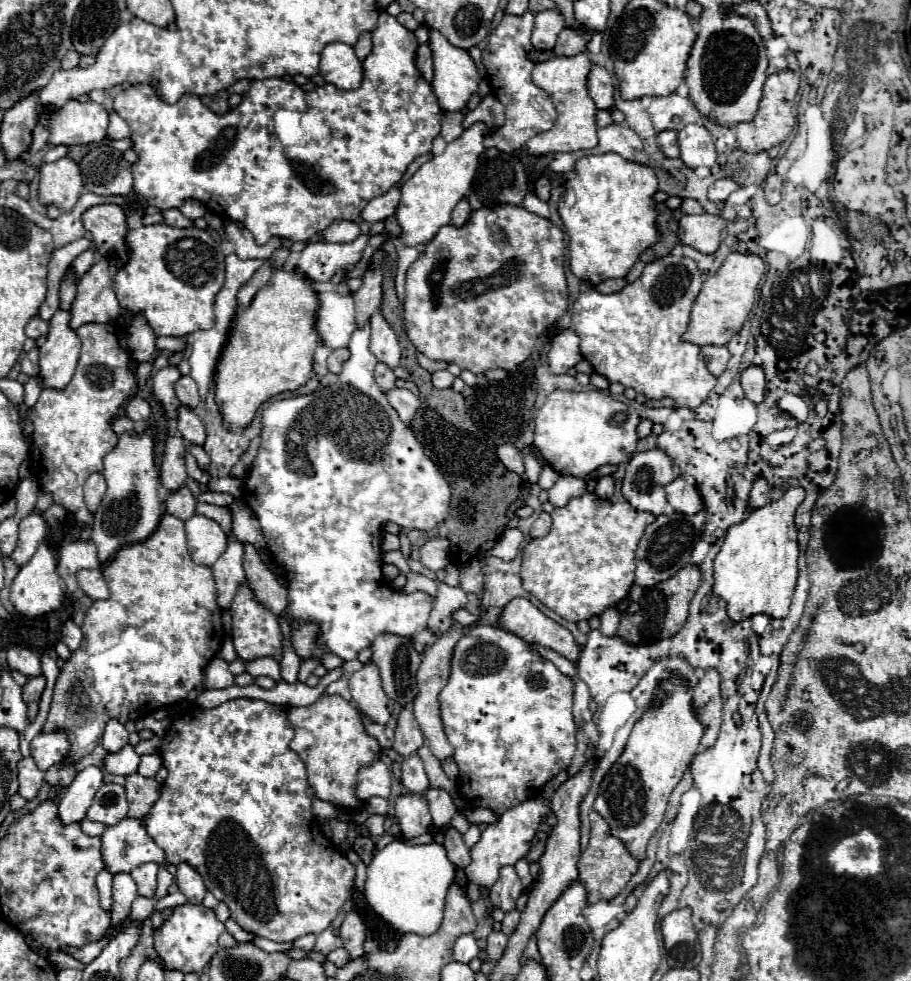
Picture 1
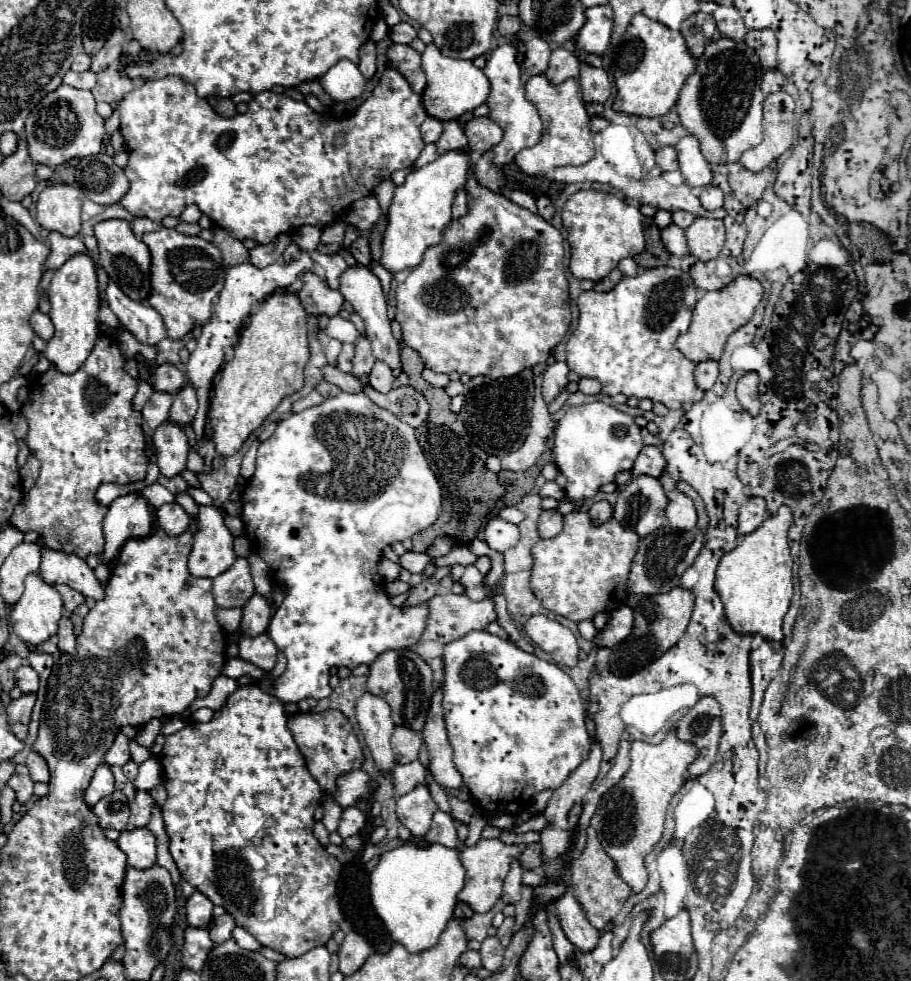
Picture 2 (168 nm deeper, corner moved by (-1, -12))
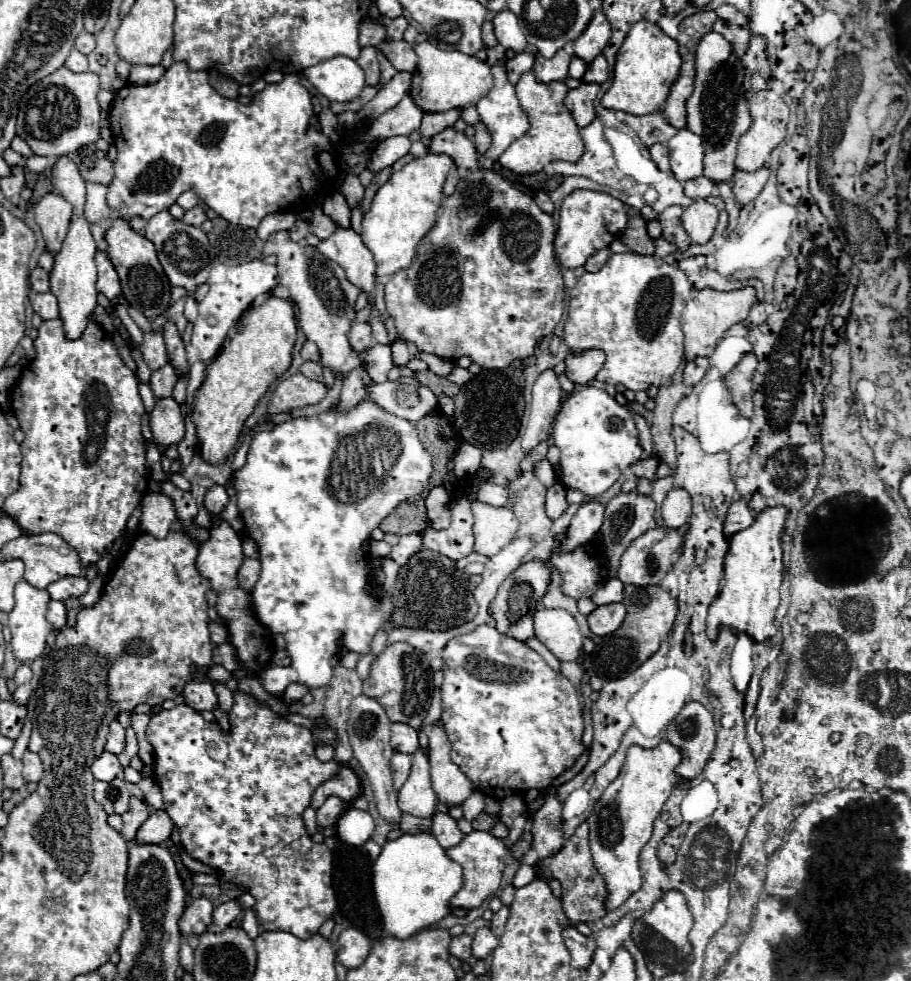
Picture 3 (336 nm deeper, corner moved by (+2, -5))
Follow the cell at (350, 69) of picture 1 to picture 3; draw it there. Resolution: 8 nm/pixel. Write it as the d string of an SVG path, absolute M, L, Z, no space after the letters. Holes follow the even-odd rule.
M332 57L304 71L316 91L330 101L352 101L364 89L362 67L348 57Z

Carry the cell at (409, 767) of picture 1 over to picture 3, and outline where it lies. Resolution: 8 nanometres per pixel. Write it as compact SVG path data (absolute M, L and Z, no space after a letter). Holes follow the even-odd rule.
M404 753L392 755L392 775L394 775L396 791L406 783L410 775L410 767L412 767L412 755L404 755Z

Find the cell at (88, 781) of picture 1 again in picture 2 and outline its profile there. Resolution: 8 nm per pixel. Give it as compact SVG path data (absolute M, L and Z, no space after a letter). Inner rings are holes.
M99 764L93 778L91 778L91 784L85 792L85 802L89 806L93 806L95 802L99 802L103 796L111 794L115 790L115 780L113 780L113 772L107 764Z

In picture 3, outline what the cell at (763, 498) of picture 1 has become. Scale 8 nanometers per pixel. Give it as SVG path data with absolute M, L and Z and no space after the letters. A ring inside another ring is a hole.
M738 499L728 509L728 515L726 515L726 521L724 521L724 535L732 537L734 533L750 527L752 523L754 523L754 513L750 511L746 501Z

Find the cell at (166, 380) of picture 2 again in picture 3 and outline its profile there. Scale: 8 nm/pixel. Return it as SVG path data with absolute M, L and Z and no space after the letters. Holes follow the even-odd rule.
M146 333L144 335L142 353L144 353L144 359L152 371L158 371L160 367L164 367L168 363L166 343L164 343L164 337L160 333Z

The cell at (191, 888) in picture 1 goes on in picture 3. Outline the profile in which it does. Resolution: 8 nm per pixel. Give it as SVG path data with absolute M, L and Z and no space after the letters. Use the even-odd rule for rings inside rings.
M208 897L194 899L180 917L180 933L186 937L204 933L212 921L212 911L214 911L214 905Z

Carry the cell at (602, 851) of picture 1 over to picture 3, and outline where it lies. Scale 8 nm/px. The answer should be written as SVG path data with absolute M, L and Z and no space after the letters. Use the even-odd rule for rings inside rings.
M582 823L576 833L566 841L566 845L562 847L562 851L558 851L558 855L552 855L546 861L536 863L534 867L538 867L536 875L538 879L546 879L546 877L554 877L562 883L562 907L566 917L570 919L570 923L590 923L594 919L602 919L608 909L606 909L606 897L608 897L608 889L606 889L606 881L604 877L598 873L598 869L592 863L592 853L588 847L588 823Z

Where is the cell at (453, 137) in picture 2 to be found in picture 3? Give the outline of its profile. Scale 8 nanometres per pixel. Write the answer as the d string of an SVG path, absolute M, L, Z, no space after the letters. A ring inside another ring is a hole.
M446 127L436 137L432 137L430 151L450 155L456 163L460 181L458 181L458 187L456 187L454 195L450 195L442 201L442 205L436 213L436 225L426 233L426 237L418 245L418 253L416 253L416 259L414 259L412 267L394 273L394 277L386 283L386 287L384 287L384 291L386 291L386 313L394 319L394 325L398 329L398 337L414 343L418 347L418 351L432 353L432 355L442 357L446 361L470 357L472 363L478 363L482 369L506 369L514 359L526 359L526 357L534 355L536 345L546 335L550 335L554 331L554 327L560 323L562 313L564 313L564 281L562 281L562 273L560 273L560 267L558 267L558 261L556 261L556 255L554 255L554 235L556 235L554 221L548 213L544 213L534 203L532 197L528 197L520 189L512 187L500 175L490 175L486 169L482 169L480 163L478 163L478 153L476 153L472 141L462 131L456 131L454 127Z

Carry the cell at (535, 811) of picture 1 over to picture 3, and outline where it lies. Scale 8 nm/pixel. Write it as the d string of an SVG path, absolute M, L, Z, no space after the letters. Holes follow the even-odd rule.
M472 831L468 833L456 847L446 851L450 855L450 859L454 859L456 863L462 865L464 869L464 885L462 889L454 895L454 899L450 899L452 907L464 907L464 909L474 909L480 907L488 897L492 897L498 887L500 887L500 879L506 867L506 845L502 839L494 837L492 833L486 831Z

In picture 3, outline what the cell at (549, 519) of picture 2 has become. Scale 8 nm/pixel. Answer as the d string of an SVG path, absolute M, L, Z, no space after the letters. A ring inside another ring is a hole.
M554 483L546 493L546 515L554 521L566 511L566 507L566 487L562 487L562 483Z

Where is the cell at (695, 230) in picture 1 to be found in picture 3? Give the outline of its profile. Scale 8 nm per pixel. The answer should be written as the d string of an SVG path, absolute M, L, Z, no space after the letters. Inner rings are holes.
M704 199L694 201L682 213L682 225L692 243L708 243L718 225L718 209Z

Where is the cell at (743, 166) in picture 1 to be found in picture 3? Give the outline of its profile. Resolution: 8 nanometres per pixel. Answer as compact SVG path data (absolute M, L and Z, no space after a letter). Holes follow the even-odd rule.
M766 167L758 169L758 171L752 171L752 173L746 173L746 171L736 169L736 173L732 177L734 179L732 191L734 191L734 195L736 195L736 199L738 199L740 205L750 203L762 191L762 187L768 181L768 173L770 171Z

